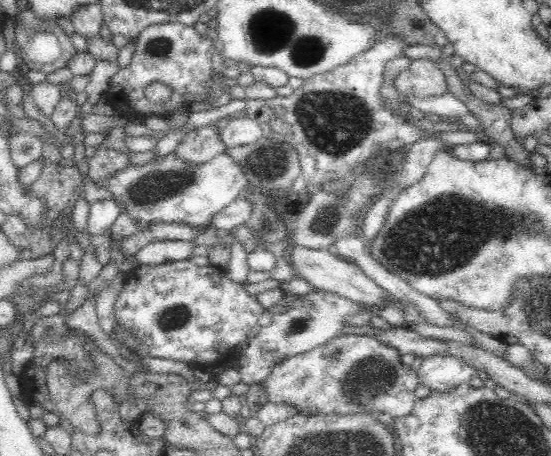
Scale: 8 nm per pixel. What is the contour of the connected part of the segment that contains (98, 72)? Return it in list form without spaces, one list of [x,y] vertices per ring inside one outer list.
[[[96,61],[90,74],[91,78],[89,78],[89,83],[84,90],[85,94],[87,94],[87,100],[81,106],[77,107],[76,117],[84,118],[91,113],[95,103],[109,89],[109,78],[115,76],[119,69],[117,61]]]

